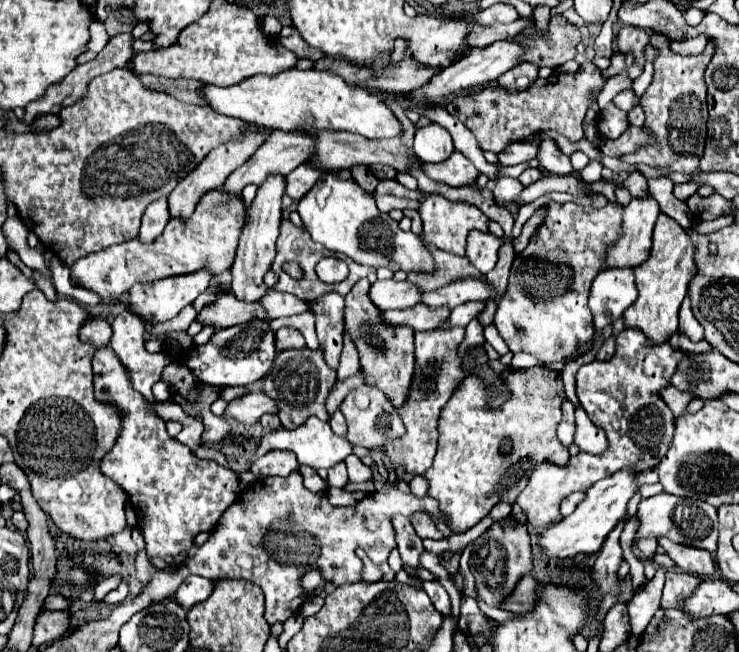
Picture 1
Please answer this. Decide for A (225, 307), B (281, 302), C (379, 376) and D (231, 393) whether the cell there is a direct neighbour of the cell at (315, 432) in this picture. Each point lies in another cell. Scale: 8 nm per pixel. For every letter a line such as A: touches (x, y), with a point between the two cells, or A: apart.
A: apart
B: apart
C: apart
D: apart

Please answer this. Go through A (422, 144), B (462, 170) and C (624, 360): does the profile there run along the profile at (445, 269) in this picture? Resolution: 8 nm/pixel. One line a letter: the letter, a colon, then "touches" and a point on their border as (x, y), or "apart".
A: apart
B: apart
C: apart

